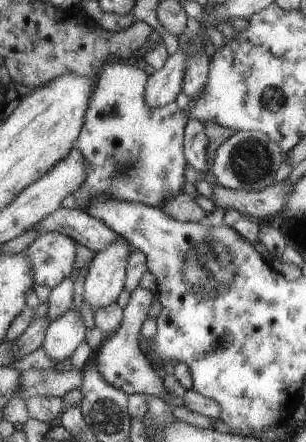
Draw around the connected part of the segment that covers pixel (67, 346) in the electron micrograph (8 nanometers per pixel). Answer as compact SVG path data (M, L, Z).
M67 309L49 323L41 347L48 357L60 363L69 358L77 346L86 340L87 329L79 311Z

